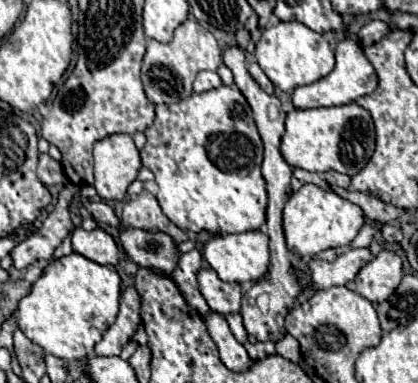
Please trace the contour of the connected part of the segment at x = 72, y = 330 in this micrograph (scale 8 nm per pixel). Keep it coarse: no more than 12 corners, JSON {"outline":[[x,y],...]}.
{"outline":[[79,253],[45,267],[19,329],[85,361],[119,313],[121,277]]}

